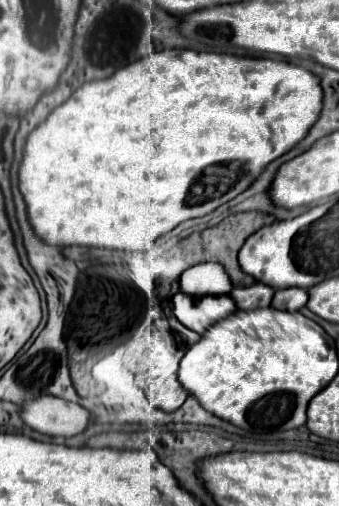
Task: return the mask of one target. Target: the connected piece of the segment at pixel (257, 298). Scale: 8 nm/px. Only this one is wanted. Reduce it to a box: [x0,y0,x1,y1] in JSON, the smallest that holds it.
[230,282,274,310]

